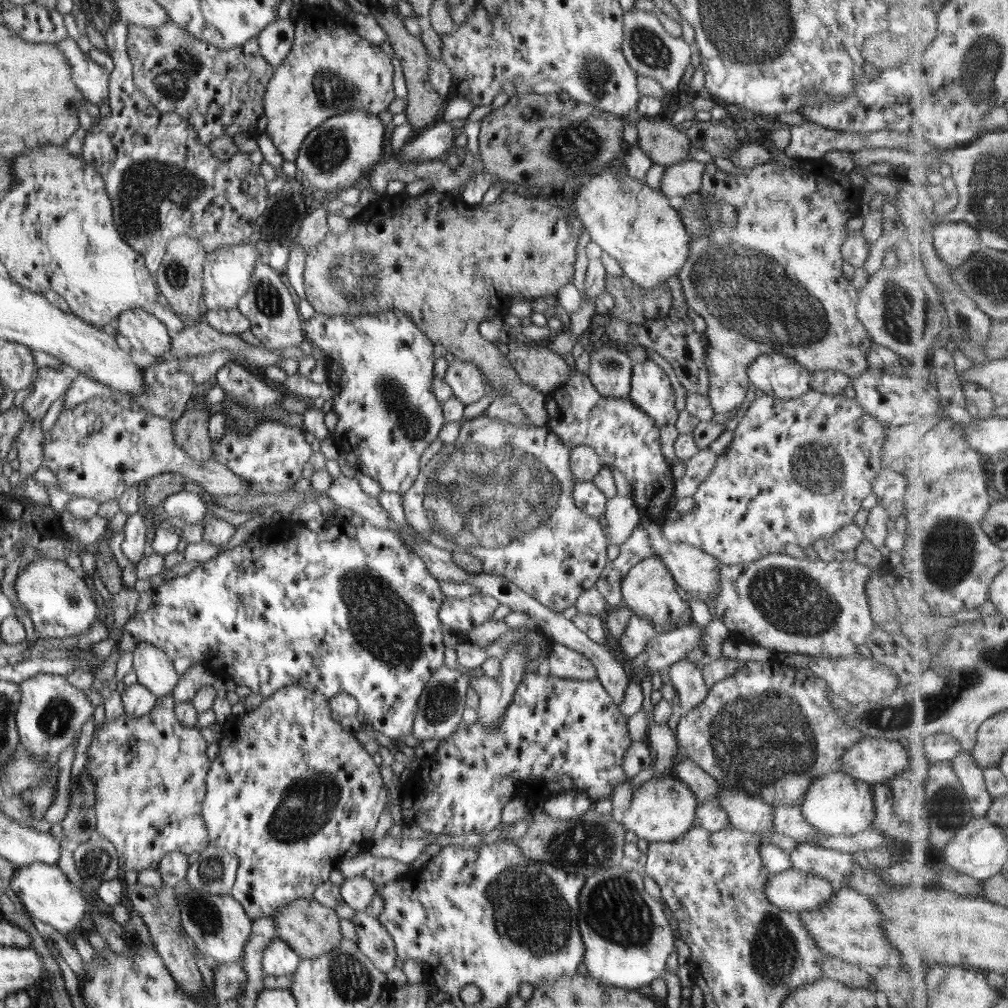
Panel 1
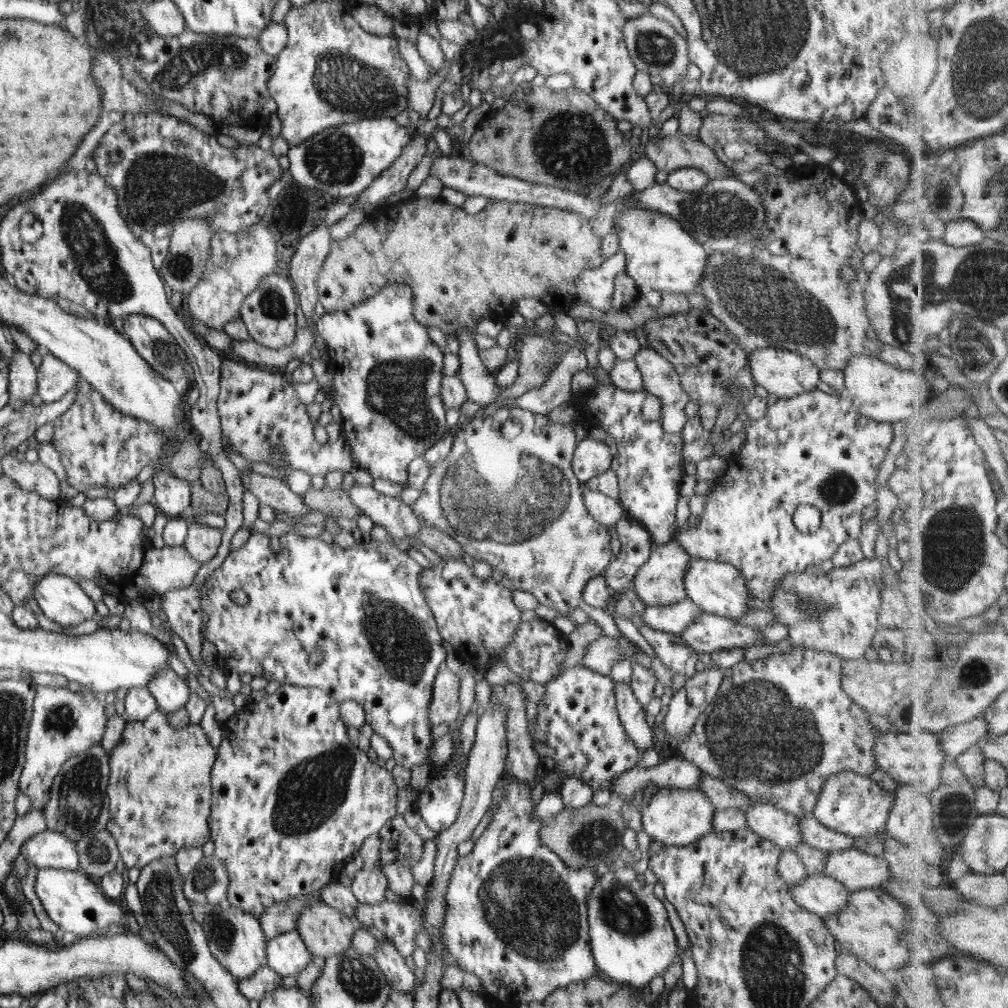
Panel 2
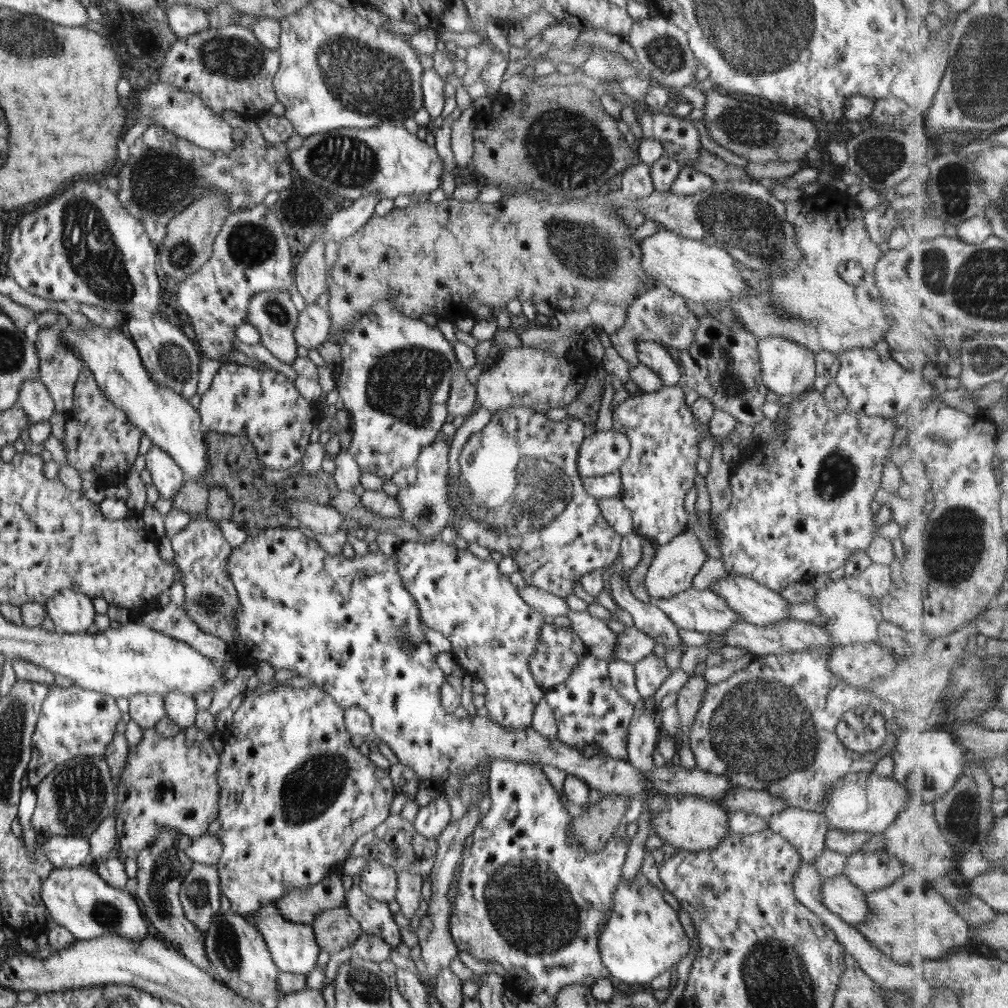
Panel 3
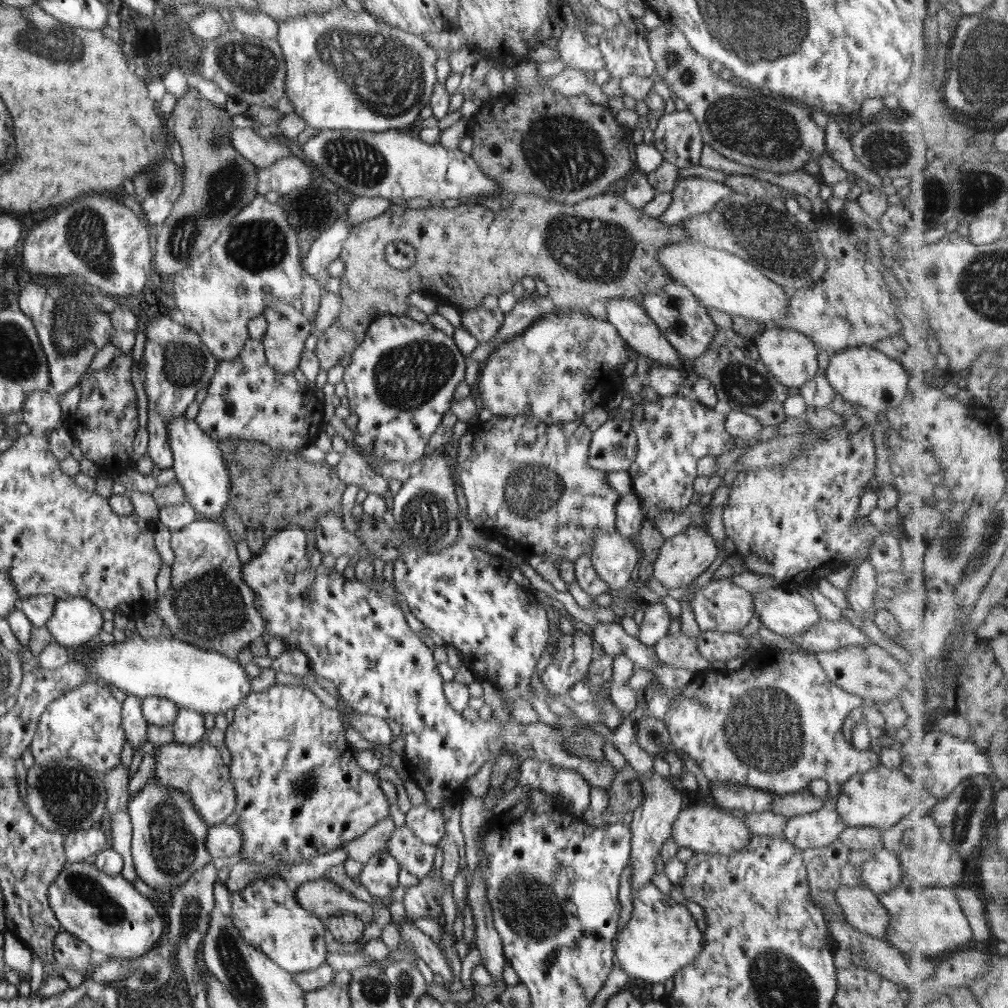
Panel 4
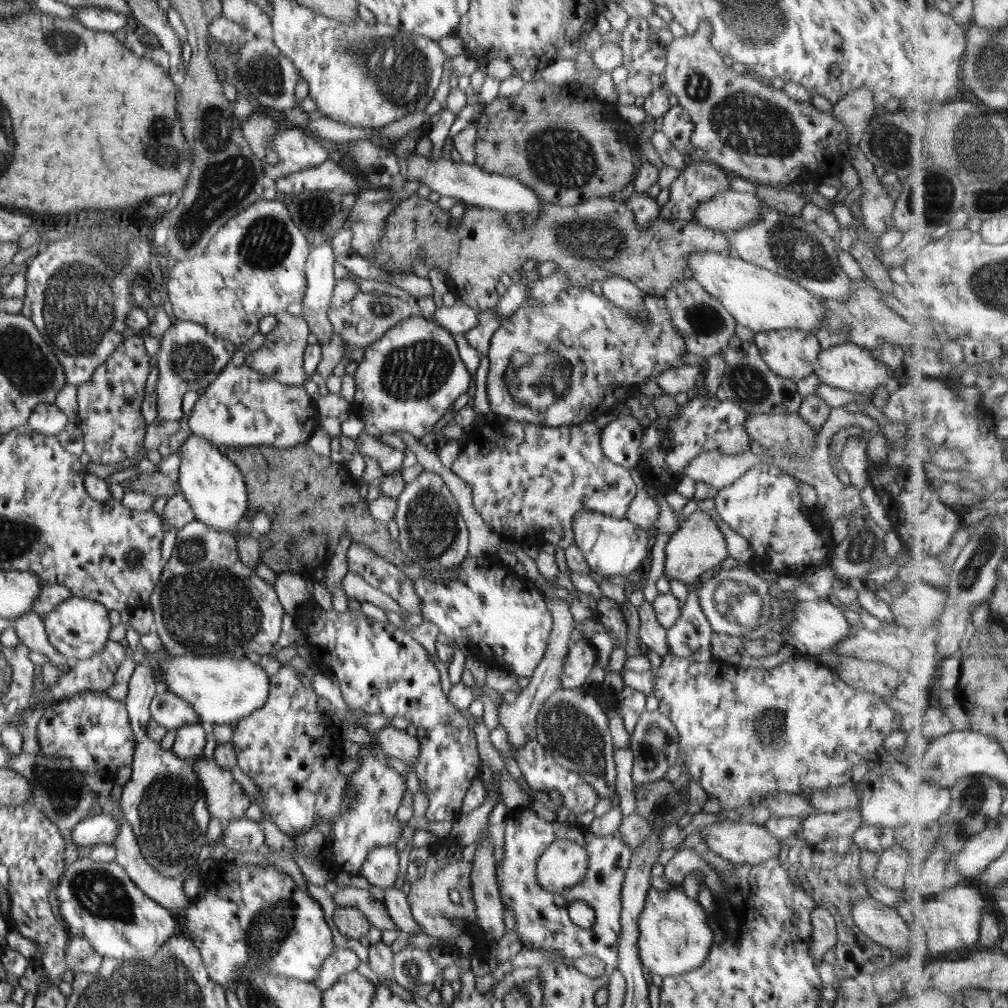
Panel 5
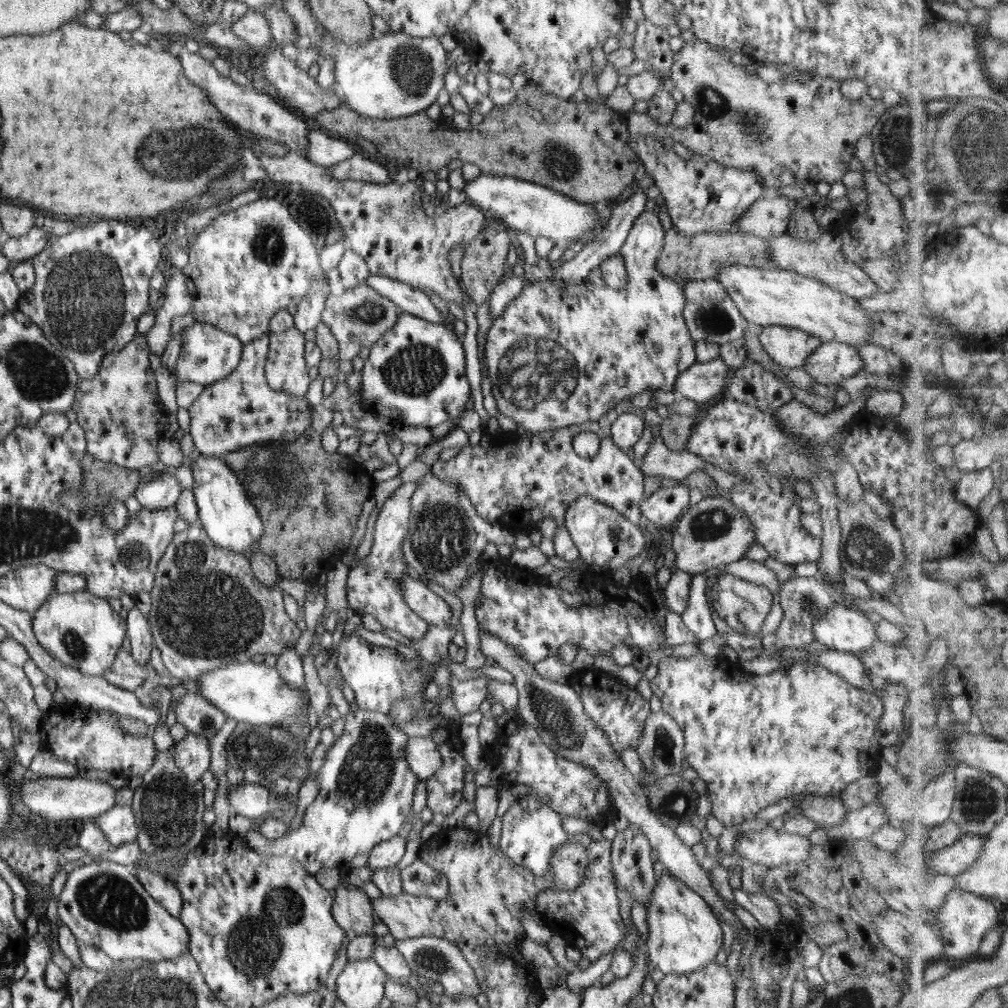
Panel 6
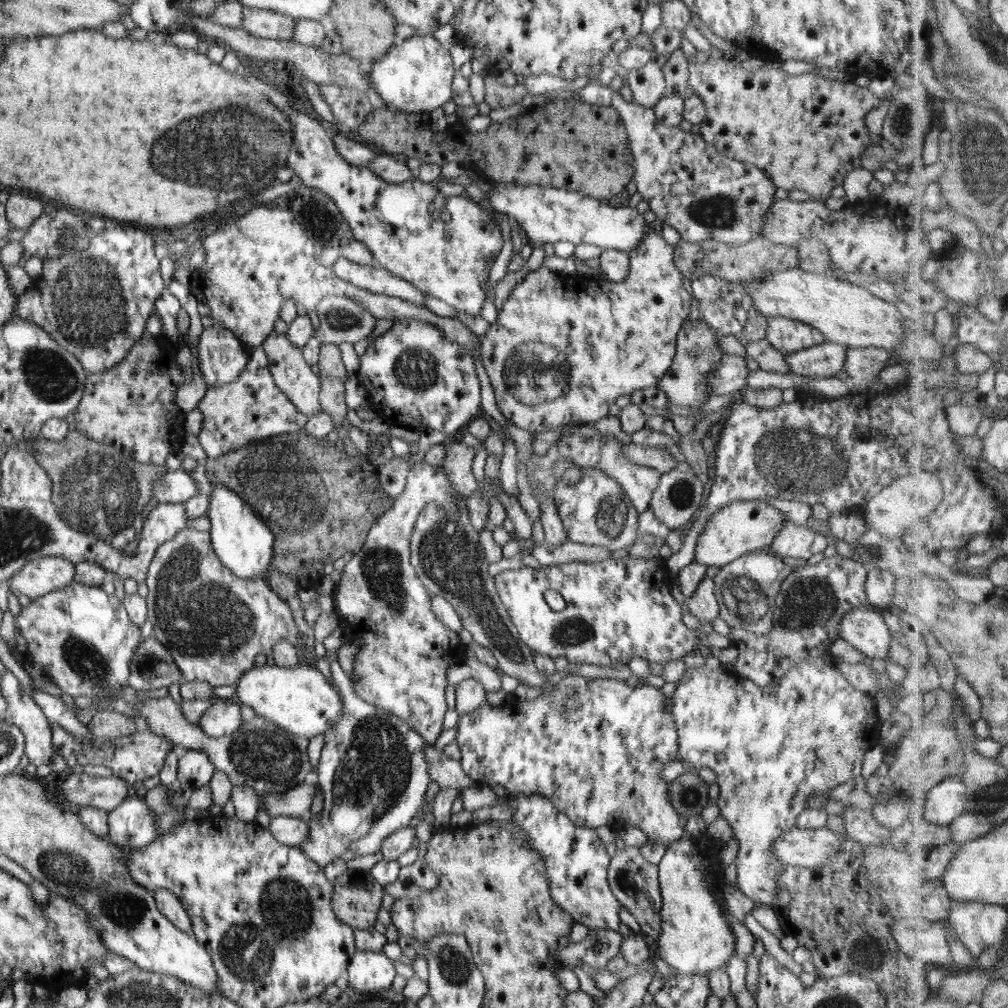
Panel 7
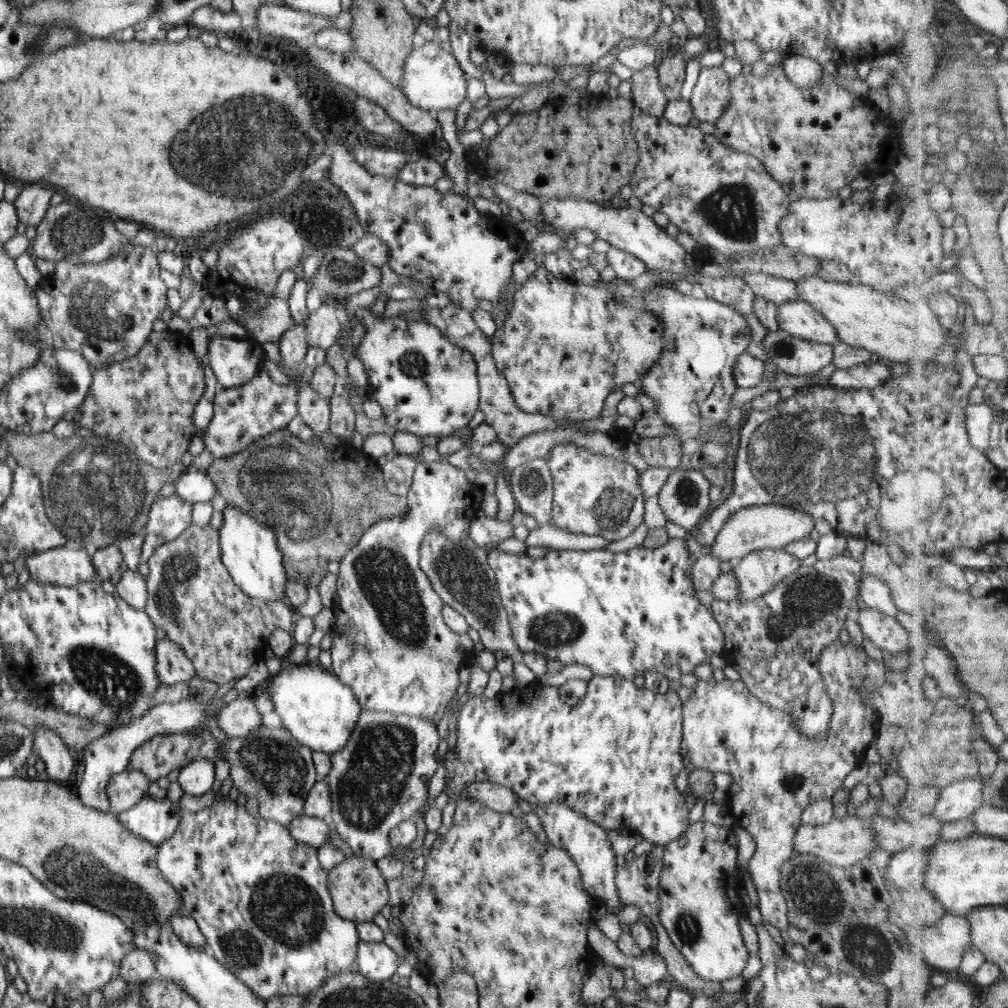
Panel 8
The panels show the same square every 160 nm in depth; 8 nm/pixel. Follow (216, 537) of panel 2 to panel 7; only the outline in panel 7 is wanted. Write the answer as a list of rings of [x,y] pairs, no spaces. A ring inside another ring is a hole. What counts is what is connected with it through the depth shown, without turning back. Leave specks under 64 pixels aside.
[[[185,528],[174,539],[160,545],[155,552],[154,558],[148,567],[147,577],[145,580],[148,586],[147,596],[147,618],[152,622],[154,638],[158,639],[160,643],[164,644],[170,651],[171,657],[177,664],[179,671],[182,673],[182,681],[200,681],[207,682],[213,687],[228,686],[238,682],[242,675],[254,666],[254,657],[258,654],[270,654],[272,647],[278,641],[286,641],[291,645],[298,646],[298,641],[303,638],[302,634],[298,632],[298,627],[294,623],[292,611],[290,606],[282,598],[278,597],[276,592],[269,587],[265,578],[262,576],[255,576],[255,578],[238,578],[226,565],[221,563],[217,554],[211,547],[211,540],[208,533],[198,532],[194,528]],[[338,661],[315,664],[317,669],[322,665],[332,682],[338,686],[343,698],[342,718],[330,730],[326,731],[324,748],[322,748],[319,764],[315,768],[318,773],[318,785],[322,792],[323,809],[318,819],[307,819],[309,831],[300,841],[299,846],[315,863],[324,868],[335,858],[352,860],[357,856],[374,854],[382,848],[387,836],[401,828],[408,827],[410,820],[424,802],[428,783],[431,780],[426,762],[425,750],[427,743],[422,740],[419,732],[407,725],[396,715],[373,709],[371,704],[362,700],[355,692],[351,678],[340,667]]]

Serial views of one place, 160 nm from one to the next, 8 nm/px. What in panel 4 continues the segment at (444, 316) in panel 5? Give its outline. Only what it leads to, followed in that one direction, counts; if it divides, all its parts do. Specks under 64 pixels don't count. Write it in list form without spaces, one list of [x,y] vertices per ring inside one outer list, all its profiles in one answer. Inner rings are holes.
[[[482,306],[460,310],[460,315],[460,328],[466,329],[478,343],[493,340],[505,319],[501,309],[488,310]]]

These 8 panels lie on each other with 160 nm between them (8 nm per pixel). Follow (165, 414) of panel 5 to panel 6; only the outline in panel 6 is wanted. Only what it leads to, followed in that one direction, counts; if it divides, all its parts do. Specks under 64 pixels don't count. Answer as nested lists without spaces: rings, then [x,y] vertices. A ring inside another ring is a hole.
[[[194,323],[180,332],[183,338],[183,347],[179,353],[179,359],[172,370],[177,377],[176,386],[180,381],[192,381],[208,386],[218,380],[224,380],[240,362],[243,342],[231,335],[216,328],[210,323]]]

